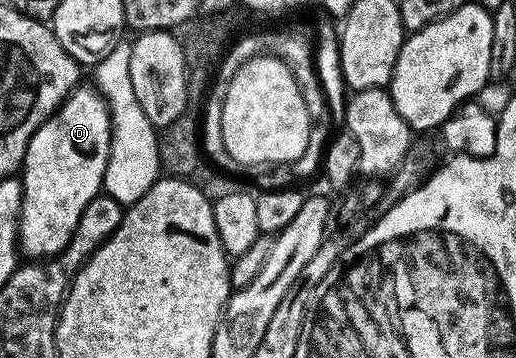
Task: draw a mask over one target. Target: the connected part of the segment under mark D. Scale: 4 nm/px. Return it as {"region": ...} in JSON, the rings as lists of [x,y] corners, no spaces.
{"region":[[[81,84],[68,95],[68,99],[57,108],[34,132],[24,153],[22,181],[22,212],[20,213],[20,240],[18,249],[28,260],[52,260],[64,253],[66,244],[82,220],[82,212],[90,200],[101,193],[104,173],[112,147],[112,118],[108,115],[108,103],[92,84]]]}

